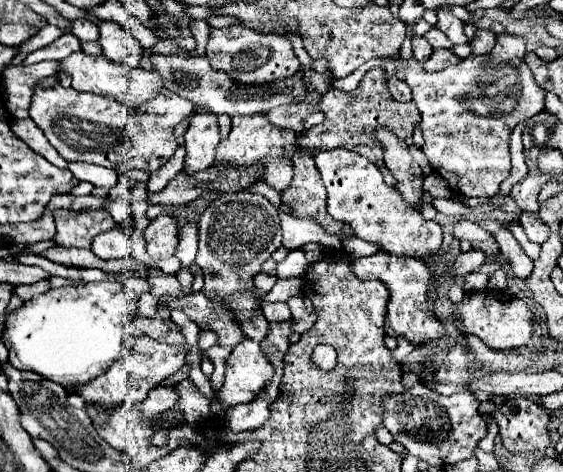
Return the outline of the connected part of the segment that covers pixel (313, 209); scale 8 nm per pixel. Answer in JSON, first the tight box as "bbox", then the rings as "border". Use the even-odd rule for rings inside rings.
{"bbox":[282,149,354,241],"border":[[[298,149],[294,161],[294,179],[290,187],[282,193],[282,203],[288,207],[288,213],[296,219],[312,219],[326,233],[336,235],[340,241],[352,239],[354,233],[348,225],[332,221],[326,211],[326,189],[320,181],[320,173],[314,165],[314,157]]]}

